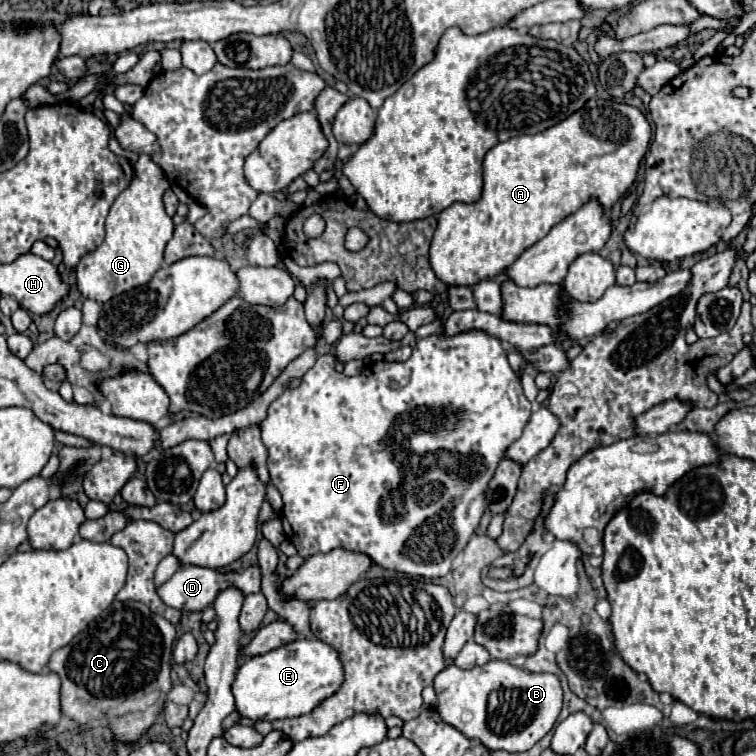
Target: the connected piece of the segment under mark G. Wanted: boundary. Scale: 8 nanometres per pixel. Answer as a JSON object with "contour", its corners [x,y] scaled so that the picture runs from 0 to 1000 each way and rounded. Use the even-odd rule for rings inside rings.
{"contour":[[[185,205],[177,218],[177,234],[172,245],[153,261],[140,287],[140,316],[124,332],[114,335],[103,353],[103,382],[114,396],[140,401],[143,396],[185,380],[201,369],[214,353],[214,337],[220,321],[228,316],[230,292],[217,279],[214,258],[222,250],[217,226],[196,208]]]}

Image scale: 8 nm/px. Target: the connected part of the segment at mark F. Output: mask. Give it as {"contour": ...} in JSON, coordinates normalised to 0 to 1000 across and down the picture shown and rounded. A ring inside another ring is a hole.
{"contour":[[[614,438],[608,443],[585,443],[574,440],[556,448],[545,464],[545,472],[534,480],[513,480],[500,478],[484,483],[479,493],[468,499],[458,499],[442,488],[442,470],[423,470],[418,483],[399,499],[397,509],[389,515],[378,515],[357,538],[352,554],[344,560],[347,583],[354,591],[354,620],[360,642],[370,649],[376,671],[373,671],[373,694],[376,705],[384,718],[394,726],[397,737],[413,737],[418,731],[434,731],[444,724],[476,729],[489,734],[489,739],[511,753],[532,755],[540,761],[558,761],[558,763],[587,763],[598,753],[598,742],[608,726],[619,718],[634,696],[636,684],[643,673],[642,651],[651,626],[657,619],[661,607],[667,604],[672,589],[690,575],[704,546],[704,533],[693,525],[688,499],[677,491],[669,464],[661,448],[646,443],[643,438]],[[558,604],[571,604],[561,610]],[[603,610],[638,610],[638,612],[601,612]],[[553,689],[553,692],[545,692]]]}

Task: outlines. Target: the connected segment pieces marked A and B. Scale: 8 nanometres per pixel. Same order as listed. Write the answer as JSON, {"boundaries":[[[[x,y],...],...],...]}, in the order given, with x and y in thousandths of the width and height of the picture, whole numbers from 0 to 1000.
{"boundaries":[[[[788,128],[780,131],[767,147],[717,176],[688,179],[659,189],[640,210],[638,261],[630,269],[601,269],[582,282],[569,324],[569,353],[577,366],[601,380],[624,380],[624,374],[653,369],[698,327],[725,311],[733,298],[762,282],[780,263],[788,263],[799,279],[810,279],[810,274],[841,239],[847,216],[860,194],[860,184],[862,168],[847,144]]],[[[651,872],[643,880],[627,882],[619,888],[611,888],[603,880],[595,880],[574,898],[574,909],[579,917],[577,938],[582,948],[593,959],[614,970],[619,978],[632,978],[648,993],[672,993],[672,996],[698,993],[709,980],[714,980],[733,962],[743,938],[743,906],[735,893],[704,890],[672,874],[659,874],[659,872]]]]}

